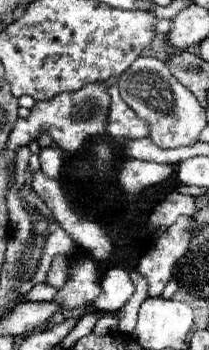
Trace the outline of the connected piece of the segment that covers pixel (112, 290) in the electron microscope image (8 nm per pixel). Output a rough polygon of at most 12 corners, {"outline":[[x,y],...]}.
{"outline":[[110,267],[100,279],[102,293],[86,307],[116,311],[134,293],[130,269]]}

